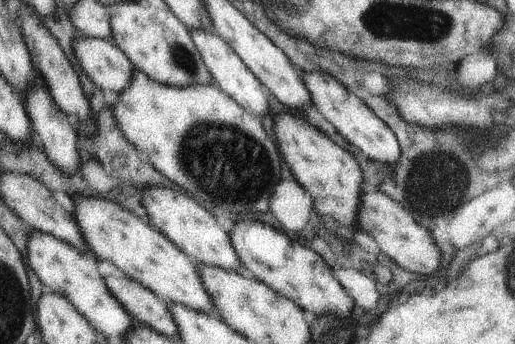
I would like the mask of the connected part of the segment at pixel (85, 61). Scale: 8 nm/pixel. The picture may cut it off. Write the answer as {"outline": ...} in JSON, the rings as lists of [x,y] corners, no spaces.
{"outline":[[[77,36],[74,37],[72,45],[74,45],[72,49],[75,57],[87,77],[92,79],[92,83],[95,83],[97,87],[103,89],[108,96],[113,94],[117,97],[118,93],[122,93],[124,89],[130,87],[136,67],[134,67],[134,63],[124,55],[124,51],[118,49],[118,45],[112,43],[112,40]]]}

